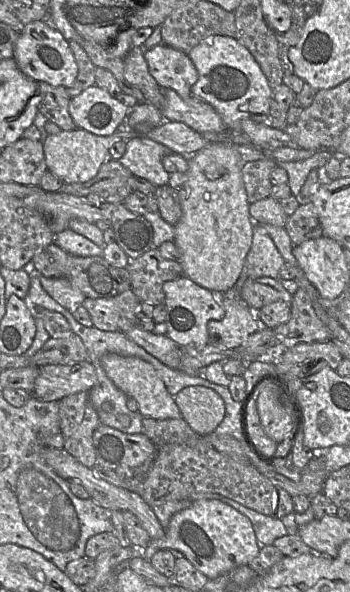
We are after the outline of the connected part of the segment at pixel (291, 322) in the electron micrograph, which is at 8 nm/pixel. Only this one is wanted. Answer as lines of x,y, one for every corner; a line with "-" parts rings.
300,287
292,295
289,320
273,330
279,342
287,349
299,343
331,340
330,332
316,314
310,296

